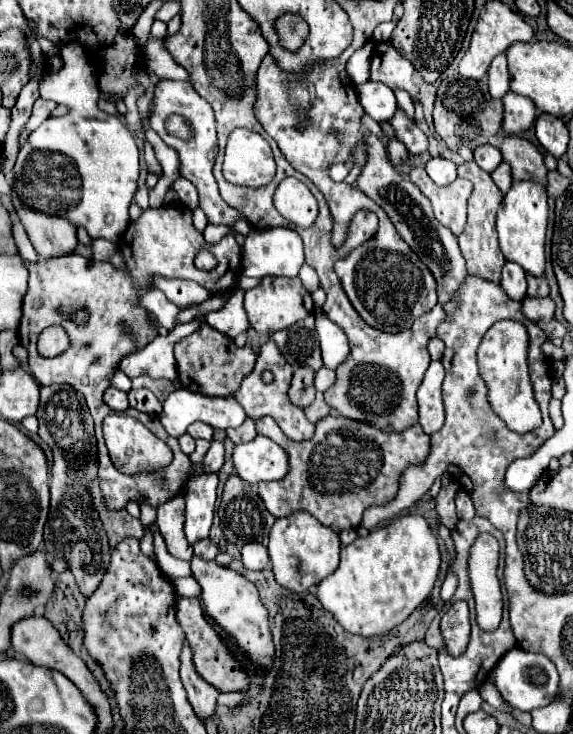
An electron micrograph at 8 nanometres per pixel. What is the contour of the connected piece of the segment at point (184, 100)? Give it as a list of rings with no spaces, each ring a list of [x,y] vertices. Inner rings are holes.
[[[159,81],[157,87],[155,87],[153,103],[155,103],[155,113],[151,117],[151,127],[157,131],[157,135],[169,147],[173,147],[177,151],[177,155],[179,155],[179,173],[181,173],[181,177],[189,179],[197,187],[199,207],[205,211],[207,221],[215,223],[215,225],[225,225],[225,227],[231,229],[235,225],[235,221],[239,221],[245,215],[241,211],[235,211],[227,203],[223,203],[223,199],[219,195],[219,189],[217,189],[217,183],[215,183],[215,177],[211,173],[215,157],[217,157],[217,135],[215,135],[215,119],[213,119],[211,105],[205,99],[201,99],[201,95],[187,81]],[[171,113],[183,115],[189,121],[189,125],[191,125],[191,129],[195,133],[191,141],[181,141],[181,139],[175,139],[175,137],[167,135],[165,119]]]

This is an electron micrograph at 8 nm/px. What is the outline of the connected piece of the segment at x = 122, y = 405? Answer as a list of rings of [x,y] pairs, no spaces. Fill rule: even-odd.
[[[105,389],[103,393],[103,401],[113,409],[113,411],[123,411],[129,407],[129,401],[127,401],[127,393],[119,391],[119,389]]]

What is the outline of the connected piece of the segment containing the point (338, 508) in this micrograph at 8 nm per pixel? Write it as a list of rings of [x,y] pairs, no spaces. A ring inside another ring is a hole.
[[[323,417],[309,441],[291,441],[279,429],[275,419],[255,421],[257,433],[273,439],[289,457],[289,471],[281,481],[259,483],[257,493],[273,517],[285,517],[291,511],[305,509],[333,531],[357,529],[363,511],[371,505],[385,505],[395,499],[399,479],[411,465],[423,465],[431,453],[431,439],[419,425],[403,433],[383,433],[343,417]]]

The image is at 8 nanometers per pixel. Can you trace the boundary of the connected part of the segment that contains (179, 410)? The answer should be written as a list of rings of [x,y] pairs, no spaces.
[[[177,389],[173,391],[165,403],[163,403],[163,411],[159,415],[165,431],[171,437],[181,437],[185,433],[185,429],[193,423],[193,421],[203,421],[207,425],[211,425],[213,429],[229,429],[229,427],[239,427],[245,421],[245,411],[243,407],[231,399],[231,397],[205,397],[199,393],[189,393],[187,389]]]

